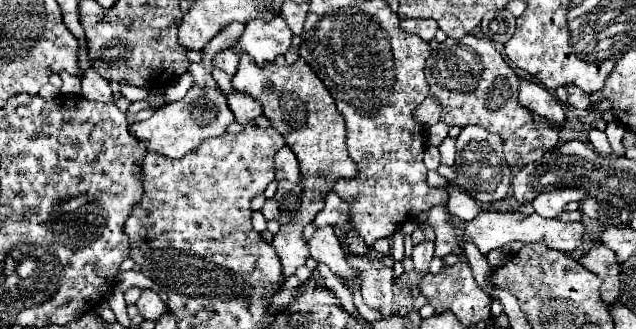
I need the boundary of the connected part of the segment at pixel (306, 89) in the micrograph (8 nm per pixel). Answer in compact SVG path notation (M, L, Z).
M243 56L239 62L239 70L233 76L233 88L241 94L249 94L257 102L261 102L265 116L271 126L281 132L287 146L295 152L301 166L301 184L303 184L303 202L301 210L295 212L295 218L281 226L279 234L273 240L273 248L281 258L285 278L293 276L299 266L305 264L309 252L303 239L303 230L309 222L313 222L315 214L323 210L323 200L327 192L339 178L353 178L357 174L357 166L351 162L345 144L345 120L337 112L335 102L323 82L315 76L309 64L299 58L295 64L287 64L284 56L267 66L257 66L251 58Z

